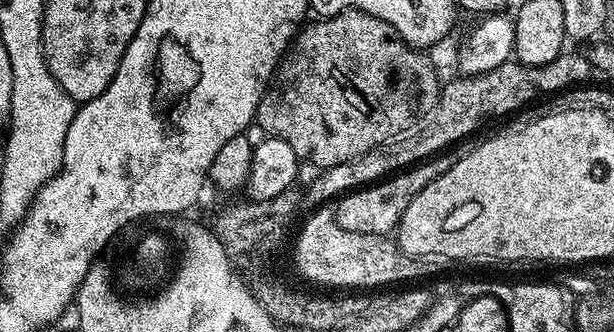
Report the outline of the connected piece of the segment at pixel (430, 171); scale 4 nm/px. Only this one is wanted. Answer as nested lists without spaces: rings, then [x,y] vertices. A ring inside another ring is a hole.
[[[442,152],[426,158],[406,169],[382,178],[380,182],[374,182],[368,186],[362,186],[344,196],[338,197],[335,202],[335,217],[338,224],[347,232],[359,232],[360,234],[379,234],[389,236],[396,231],[401,222],[403,212],[407,212],[407,204],[431,184],[438,176],[443,176],[451,164],[457,162],[458,155],[453,152]]]

